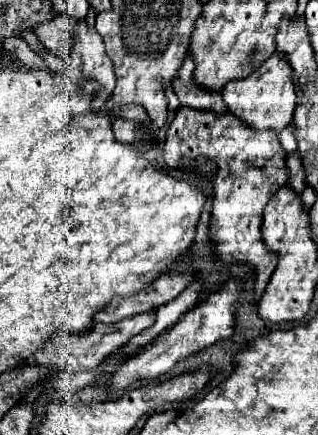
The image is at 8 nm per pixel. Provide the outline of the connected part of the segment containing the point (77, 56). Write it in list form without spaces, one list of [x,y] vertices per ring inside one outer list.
[[[79,19],[75,23],[75,35],[73,35],[73,51],[67,61],[65,75],[71,81],[81,81],[81,77],[97,79],[101,83],[101,99],[97,99],[97,105],[103,105],[105,97],[111,95],[115,85],[115,75],[111,69],[111,59],[105,53],[105,45],[97,29],[91,29],[85,19]]]

